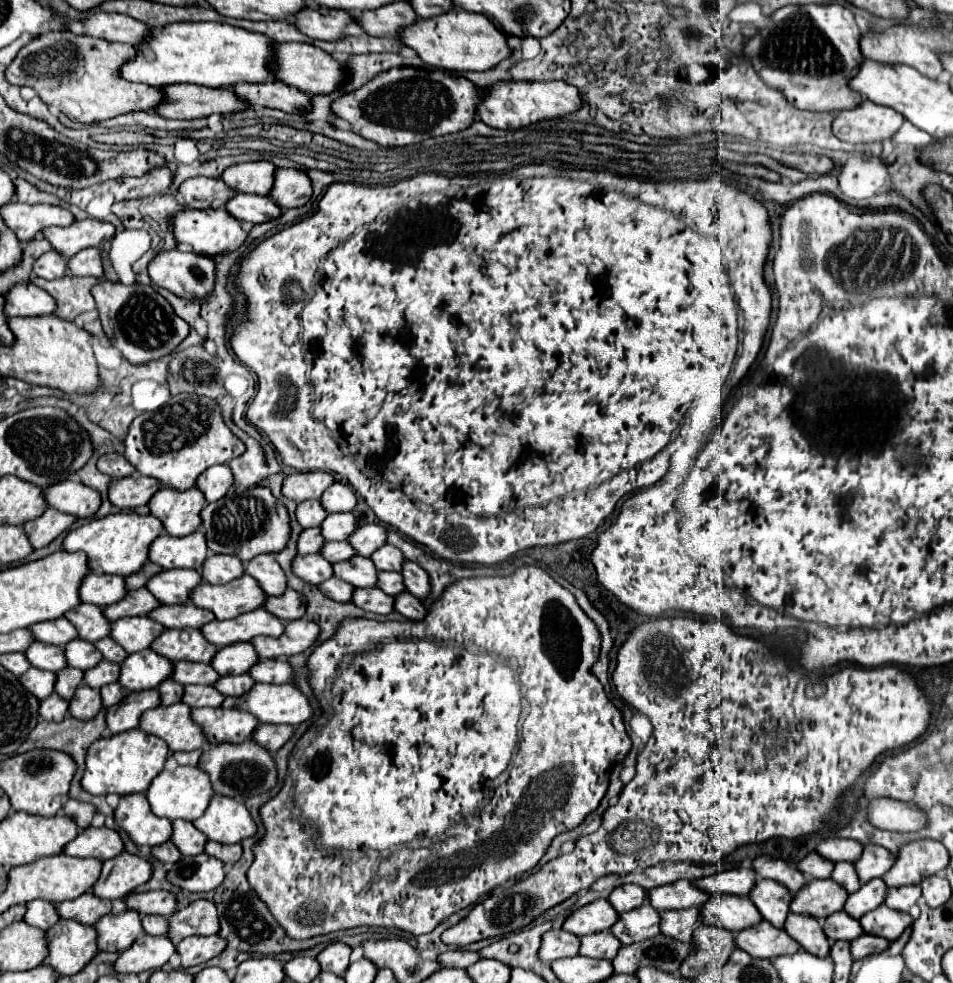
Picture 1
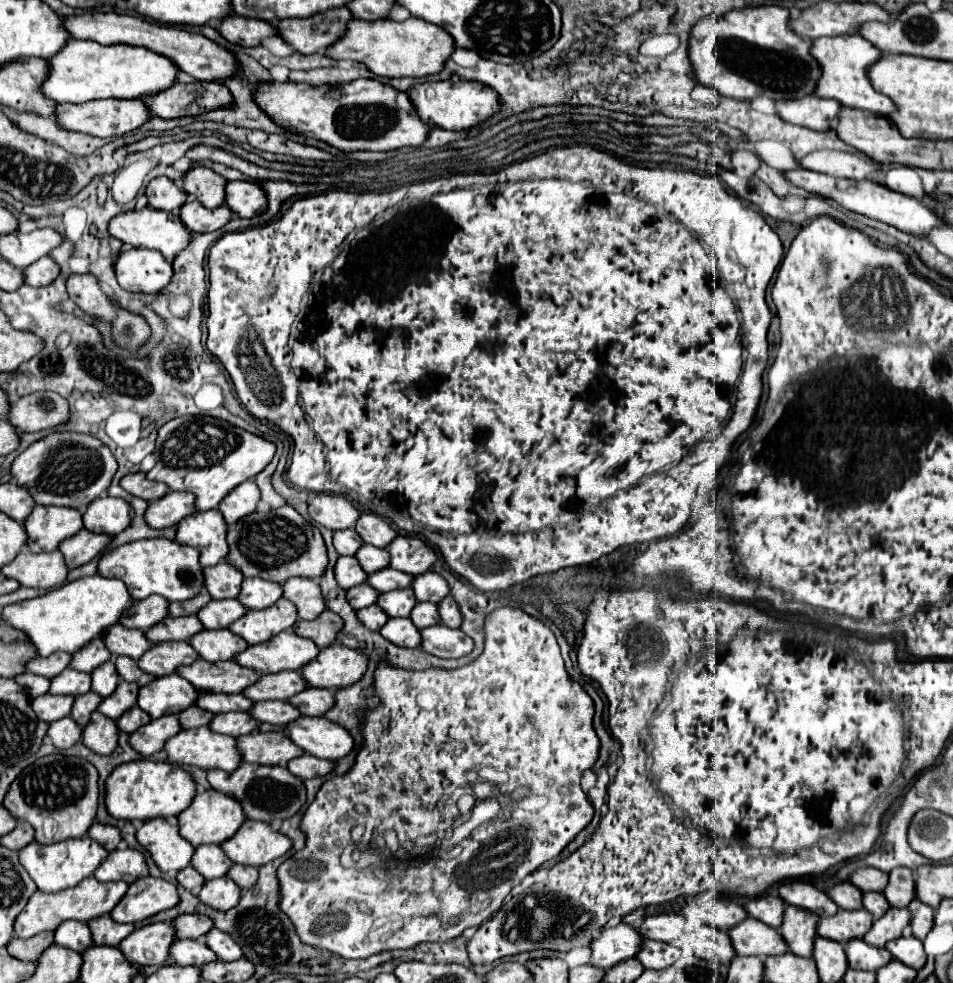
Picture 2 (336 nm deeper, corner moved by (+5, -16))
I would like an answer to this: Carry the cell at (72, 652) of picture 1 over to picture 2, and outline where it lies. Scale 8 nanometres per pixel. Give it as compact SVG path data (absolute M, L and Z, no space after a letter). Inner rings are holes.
M108 660L108 664L100 664L98 668L94 668L94 672L92 672L92 690L96 694L106 698L116 690L116 686L118 686L118 672L116 672L116 668L110 660Z

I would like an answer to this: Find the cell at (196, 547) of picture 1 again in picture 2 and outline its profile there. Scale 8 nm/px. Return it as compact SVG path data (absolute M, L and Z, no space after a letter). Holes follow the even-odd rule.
M226 562L202 568L202 576L206 578L206 590L212 598L236 598L244 580L242 572L230 568Z

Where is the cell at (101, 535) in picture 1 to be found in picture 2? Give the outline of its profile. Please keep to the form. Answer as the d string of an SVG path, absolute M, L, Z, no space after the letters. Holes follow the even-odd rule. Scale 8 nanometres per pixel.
M166 538L136 540L130 544L122 544L118 548L106 550L98 558L98 574L102 574L104 578L122 580L134 600L142 600L150 594L160 594L170 602L182 602L204 590L198 550Z

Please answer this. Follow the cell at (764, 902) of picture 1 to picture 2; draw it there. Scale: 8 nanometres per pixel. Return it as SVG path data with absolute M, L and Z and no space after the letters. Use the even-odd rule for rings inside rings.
M786 906L778 932L782 934L792 954L808 958L812 956L812 948L814 948L816 924L818 924L818 916L814 912L806 912L804 908Z

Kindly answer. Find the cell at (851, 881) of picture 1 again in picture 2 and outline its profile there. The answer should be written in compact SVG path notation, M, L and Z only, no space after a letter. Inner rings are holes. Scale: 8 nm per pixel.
M864 892L862 894L862 908L866 908L874 918L880 918L888 910L888 902L880 892Z

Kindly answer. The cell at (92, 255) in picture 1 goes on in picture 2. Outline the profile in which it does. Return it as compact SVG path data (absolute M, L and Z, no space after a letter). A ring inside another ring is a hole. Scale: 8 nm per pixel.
M44 256L42 260L24 268L26 284L30 286L48 286L58 278L58 274L60 274L60 266L50 256Z

